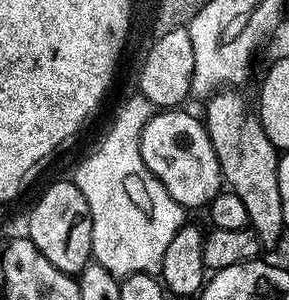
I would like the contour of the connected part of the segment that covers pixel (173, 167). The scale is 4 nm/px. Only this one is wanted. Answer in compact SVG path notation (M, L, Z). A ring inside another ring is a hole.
M158 110L154 117L142 126L142 157L152 174L176 198L181 208L205 209L218 193L223 191L224 181L216 150L201 119L189 116L183 110Z

